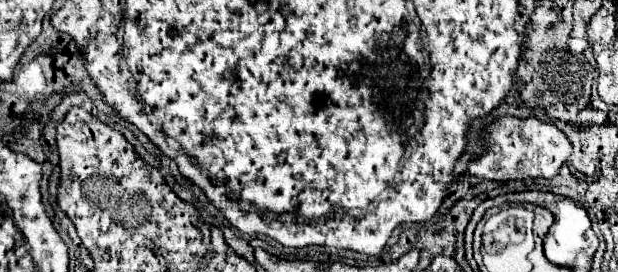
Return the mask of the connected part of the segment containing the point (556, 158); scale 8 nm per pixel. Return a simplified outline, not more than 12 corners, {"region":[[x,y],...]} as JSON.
{"region":[[505,115],[467,165],[491,181],[551,179],[571,155],[565,133]]}

